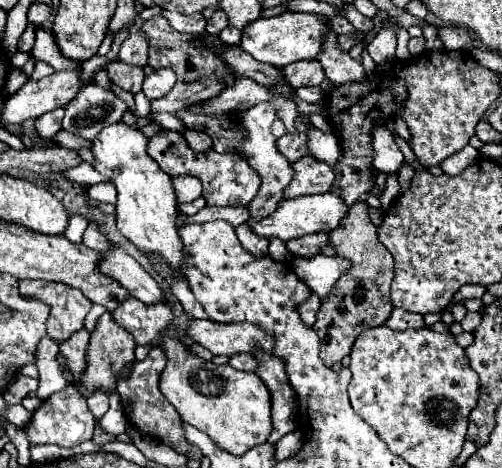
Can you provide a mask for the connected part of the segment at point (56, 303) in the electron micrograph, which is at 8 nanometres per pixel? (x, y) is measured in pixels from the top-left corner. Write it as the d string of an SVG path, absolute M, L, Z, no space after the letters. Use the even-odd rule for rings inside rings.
M20 280L22 295L32 295L52 307L48 317L48 337L64 343L72 333L84 327L84 317L92 303L74 287L43 280Z

